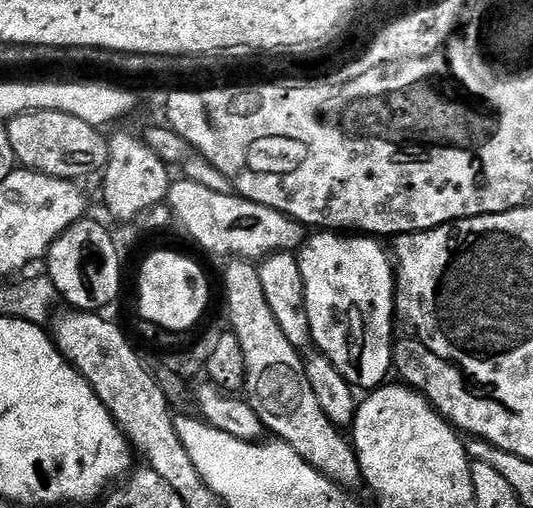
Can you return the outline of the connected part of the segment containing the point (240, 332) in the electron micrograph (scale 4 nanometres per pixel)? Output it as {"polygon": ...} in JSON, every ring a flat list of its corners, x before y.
{"polygon":[[233,259,225,269,225,305,229,308,228,328,239,339,239,347,243,347,243,363,247,363,245,372,244,396,249,406,259,415,266,430,274,433,278,442,290,445,312,469,319,470,335,485,350,487,361,485,361,464,357,462,357,451,348,440,343,438,342,430,331,424,327,415,323,415,323,407,319,407,319,399,315,399,315,391,311,391,311,383,307,383,305,362,302,354,291,343,287,343,287,335,279,328,275,315,271,315,271,307,267,307,267,299,263,295,263,283,259,283,259,268,252,261]]}

